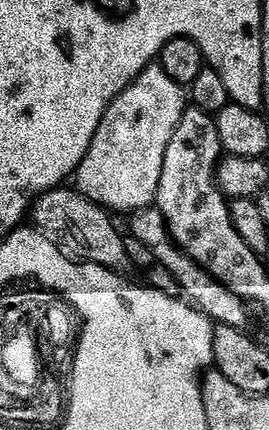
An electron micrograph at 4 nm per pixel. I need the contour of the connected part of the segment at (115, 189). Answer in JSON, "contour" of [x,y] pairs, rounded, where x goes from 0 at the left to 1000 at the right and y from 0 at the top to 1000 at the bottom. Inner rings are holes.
{"contour":[[[565,147],[494,195],[468,200],[468,209],[439,219],[439,228],[424,228],[424,237],[394,256],[320,367],[275,402],[275,428],[290,444],[416,498],[517,498],[535,484],[569,481],[587,451],[587,414],[602,414],[617,340],[632,340],[632,321],[647,321],[647,302],[688,249],[691,214],[677,198],[647,191],[647,181],[632,181],[632,172],[617,172],[591,147]]]}

